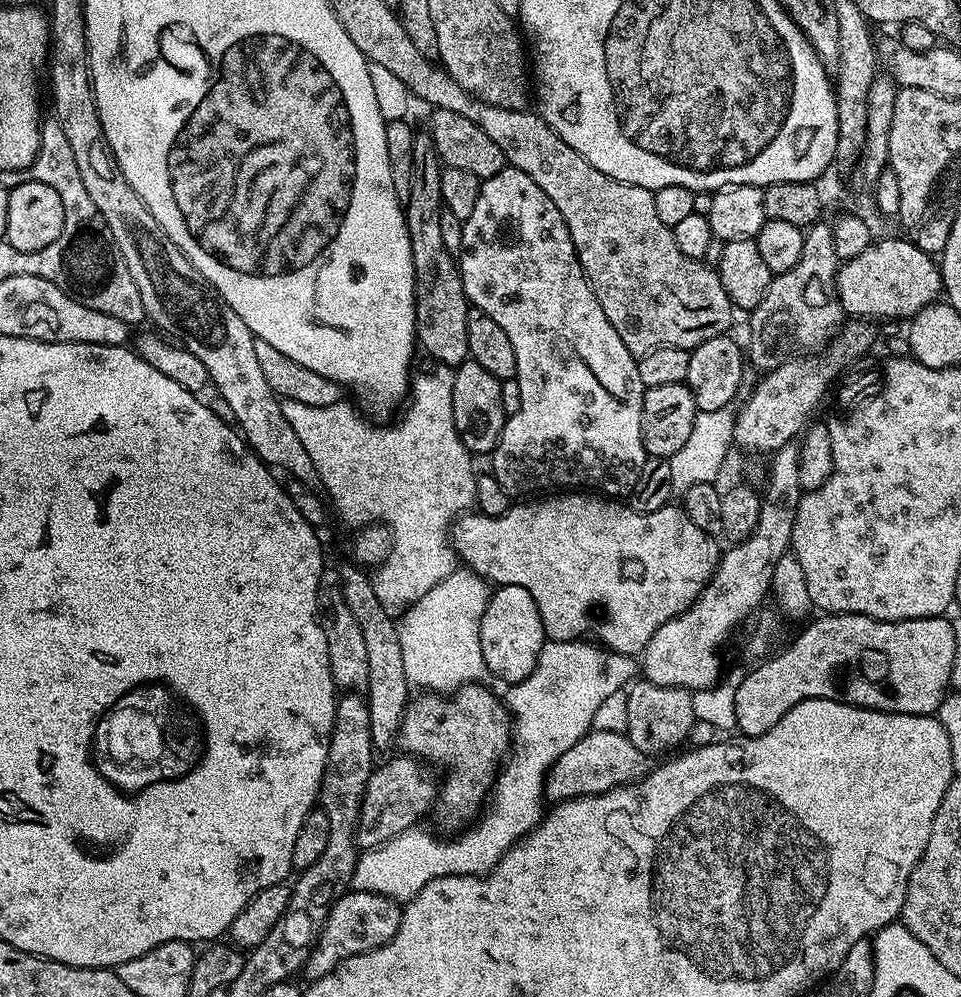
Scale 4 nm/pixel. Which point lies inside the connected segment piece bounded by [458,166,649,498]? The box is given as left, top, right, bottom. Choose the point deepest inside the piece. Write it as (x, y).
(579, 427)

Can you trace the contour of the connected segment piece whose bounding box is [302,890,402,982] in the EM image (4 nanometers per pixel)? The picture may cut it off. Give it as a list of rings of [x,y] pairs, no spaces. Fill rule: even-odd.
[[[349,890],[338,896],[332,904],[328,921],[322,926],[320,937],[313,944],[302,969],[305,981],[321,980],[330,974],[346,958],[373,952],[375,948],[388,944],[400,925],[401,905],[388,896],[373,892]]]

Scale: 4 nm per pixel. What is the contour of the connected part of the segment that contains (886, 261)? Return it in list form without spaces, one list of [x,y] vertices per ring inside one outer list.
[[[907,238],[901,240],[877,239],[869,248],[862,250],[854,258],[843,261],[836,269],[836,293],[845,313],[852,318],[863,318],[869,322],[876,320],[907,321],[917,316],[926,306],[937,303],[942,296],[940,265],[929,253]]]

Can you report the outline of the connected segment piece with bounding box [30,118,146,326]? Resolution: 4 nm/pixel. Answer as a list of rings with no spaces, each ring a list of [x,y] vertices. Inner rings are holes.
[[[48,118],[40,125],[40,149],[30,169],[31,179],[46,182],[46,186],[58,190],[64,203],[64,225],[62,234],[48,248],[44,248],[44,256],[40,256],[40,278],[46,282],[54,282],[70,298],[74,298],[82,306],[90,310],[102,310],[102,314],[110,314],[114,318],[122,318],[129,326],[145,323],[142,298],[138,294],[138,286],[134,286],[134,278],[130,278],[130,270],[120,257],[120,251],[112,237],[112,232],[106,226],[102,214],[98,214],[98,206],[90,199],[86,191],[86,182],[82,182],[82,174],[78,174],[78,158],[74,158],[74,150],[70,150],[70,141],[62,134],[62,126],[54,118]]]

